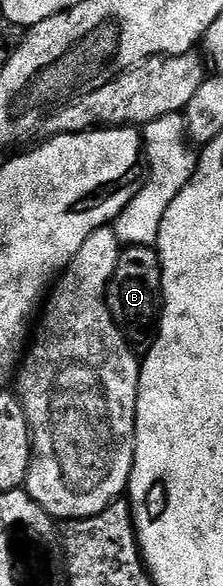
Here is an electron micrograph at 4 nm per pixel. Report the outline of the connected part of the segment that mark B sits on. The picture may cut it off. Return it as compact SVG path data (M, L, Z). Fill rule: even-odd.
M126 246L106 287L106 303L115 324L129 336L131 347L149 347L162 313L162 261L153 246Z

